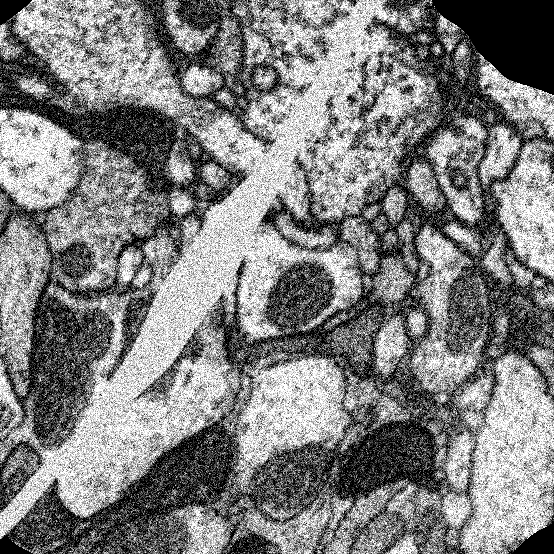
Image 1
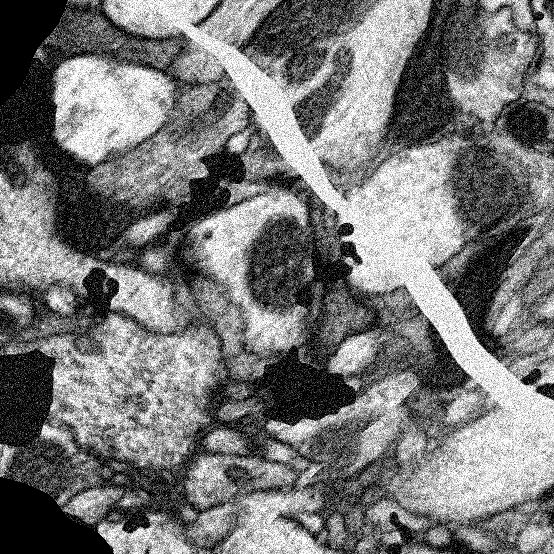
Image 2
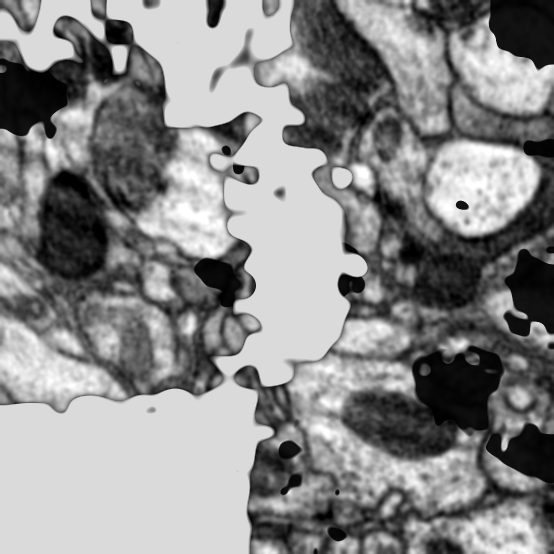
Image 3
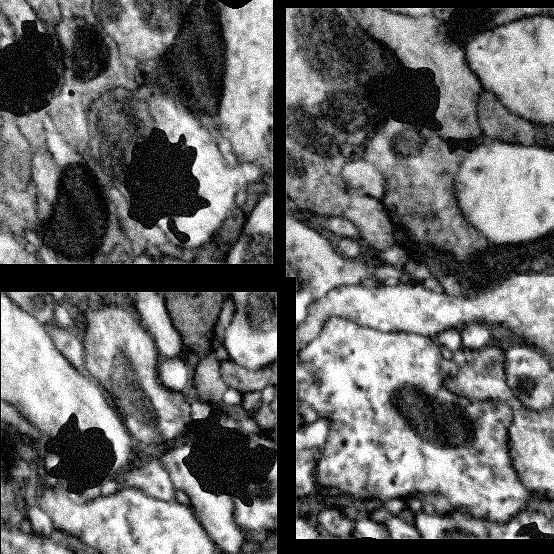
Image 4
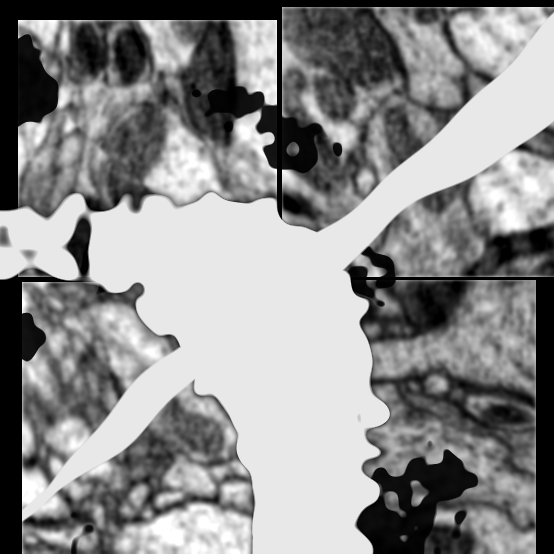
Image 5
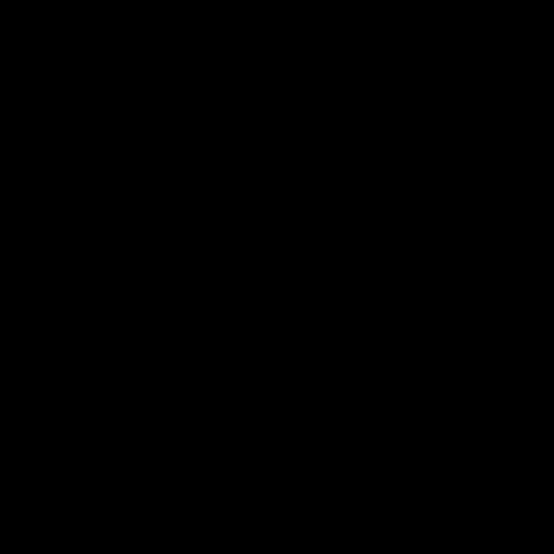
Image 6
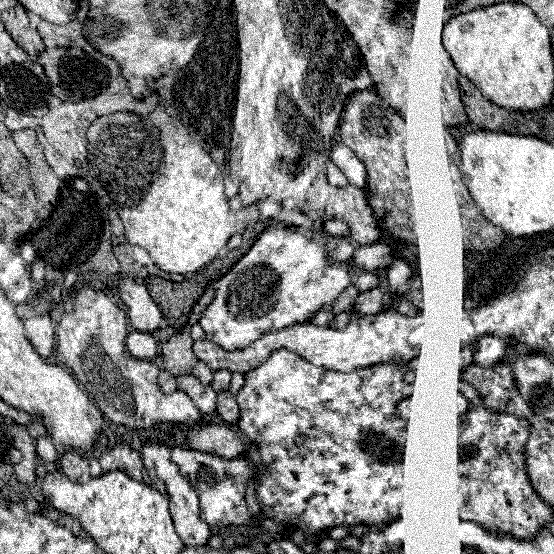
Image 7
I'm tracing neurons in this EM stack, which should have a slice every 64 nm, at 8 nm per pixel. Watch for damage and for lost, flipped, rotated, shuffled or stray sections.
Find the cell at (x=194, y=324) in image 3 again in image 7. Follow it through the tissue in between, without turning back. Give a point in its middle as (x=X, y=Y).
(x=142, y=344)

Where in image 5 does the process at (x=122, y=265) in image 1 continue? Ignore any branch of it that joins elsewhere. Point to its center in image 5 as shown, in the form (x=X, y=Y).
(x=365, y=179)

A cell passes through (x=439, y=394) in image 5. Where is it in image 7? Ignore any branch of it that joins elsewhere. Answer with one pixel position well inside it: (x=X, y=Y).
(x=488, y=351)

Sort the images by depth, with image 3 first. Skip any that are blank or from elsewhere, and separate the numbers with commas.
3, 4, 7, 1, 2, 5

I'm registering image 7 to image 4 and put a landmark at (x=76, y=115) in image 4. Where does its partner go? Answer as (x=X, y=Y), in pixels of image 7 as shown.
(x=69, y=132)

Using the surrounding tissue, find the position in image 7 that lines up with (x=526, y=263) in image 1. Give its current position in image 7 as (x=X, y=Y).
(x=114, y=473)

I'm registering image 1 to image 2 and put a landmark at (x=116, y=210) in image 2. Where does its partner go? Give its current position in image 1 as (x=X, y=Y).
(x=142, y=153)

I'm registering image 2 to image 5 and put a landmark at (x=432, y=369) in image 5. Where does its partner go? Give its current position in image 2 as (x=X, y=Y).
(x=68, y=288)

